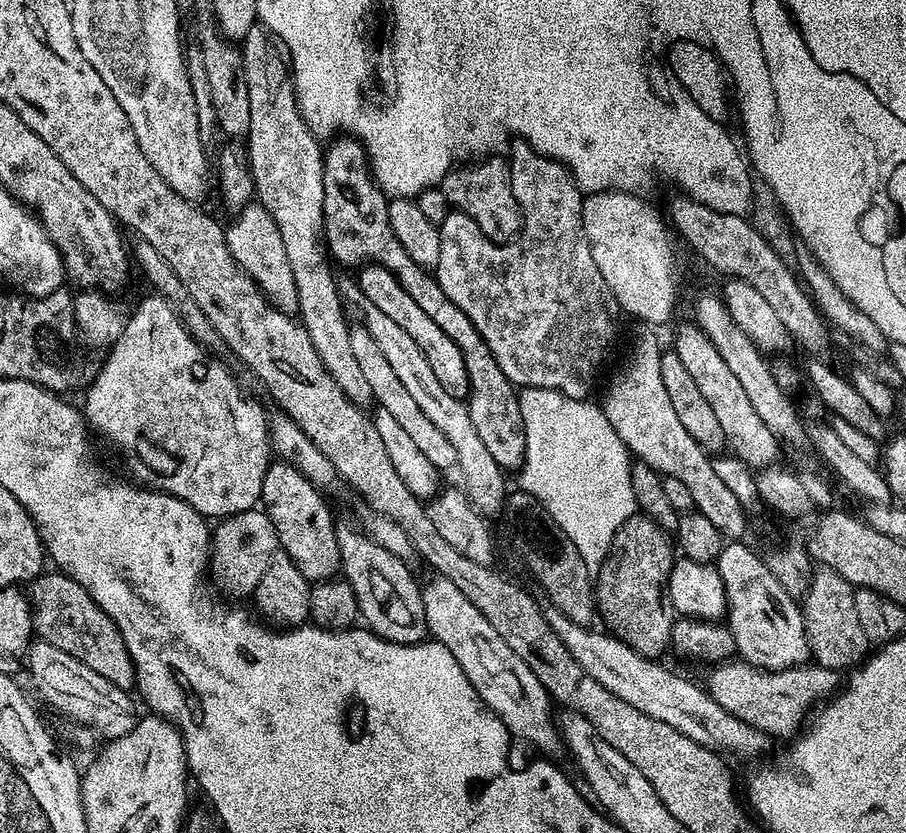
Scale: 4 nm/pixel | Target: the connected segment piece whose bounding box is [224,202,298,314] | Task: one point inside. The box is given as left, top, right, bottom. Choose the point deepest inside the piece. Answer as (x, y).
(253, 240)

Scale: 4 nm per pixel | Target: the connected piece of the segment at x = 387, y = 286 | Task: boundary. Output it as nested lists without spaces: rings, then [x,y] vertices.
[[[369,264],[361,267],[359,272],[358,283],[362,294],[366,294],[366,298],[374,302],[378,310],[382,310],[382,314],[388,315],[396,325],[402,326],[402,330],[406,330],[406,334],[410,334],[410,338],[414,338],[414,342],[418,342],[418,350],[426,354],[426,362],[430,362],[430,370],[434,370],[439,384],[446,389],[446,394],[454,394],[454,398],[467,401],[466,362],[454,338],[450,338],[450,334],[446,334],[446,330],[442,330],[442,326],[438,326],[438,322],[434,322],[434,318],[430,318],[430,314],[426,314],[426,310],[422,310],[422,306],[418,306],[418,302],[414,302],[410,294],[406,294],[406,290],[402,290],[398,278],[394,278],[390,270],[377,264]]]

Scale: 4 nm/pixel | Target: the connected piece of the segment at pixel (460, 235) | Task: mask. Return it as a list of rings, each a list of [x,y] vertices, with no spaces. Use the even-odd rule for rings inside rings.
[[[516,138],[511,141],[512,156],[508,160],[508,169],[512,175],[512,189],[514,198],[520,207],[522,217],[522,227],[520,235],[515,240],[507,244],[495,244],[490,238],[478,230],[474,218],[470,218],[465,212],[455,210],[449,211],[448,217],[438,226],[440,229],[440,241],[442,242],[442,254],[438,257],[438,266],[434,269],[436,281],[446,290],[446,298],[474,322],[478,334],[482,334],[484,344],[490,346],[498,366],[502,366],[502,374],[511,384],[526,388],[554,388],[556,391],[566,394],[571,400],[588,400],[591,397],[592,387],[596,384],[596,375],[600,372],[600,367],[604,364],[604,355],[608,352],[608,347],[612,344],[612,339],[616,336],[616,315],[621,315],[621,308],[616,304],[615,295],[610,287],[606,286],[606,281],[602,278],[601,271],[598,270],[597,263],[591,254],[590,242],[586,238],[586,231],[583,229],[582,208],[584,196],[576,186],[576,179],[568,168],[558,160],[552,160],[548,156],[543,156],[541,152],[535,152],[528,145],[528,141],[523,138]]]

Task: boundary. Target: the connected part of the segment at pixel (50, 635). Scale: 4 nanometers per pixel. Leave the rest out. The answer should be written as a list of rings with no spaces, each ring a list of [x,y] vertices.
[[[48,570],[31,581],[31,588],[33,626],[39,639],[66,650],[66,654],[102,674],[106,682],[114,682],[114,686],[125,690],[136,688],[136,667],[126,650],[126,642],[122,642],[118,626],[101,610],[98,602],[90,598],[81,584],[59,570]]]

